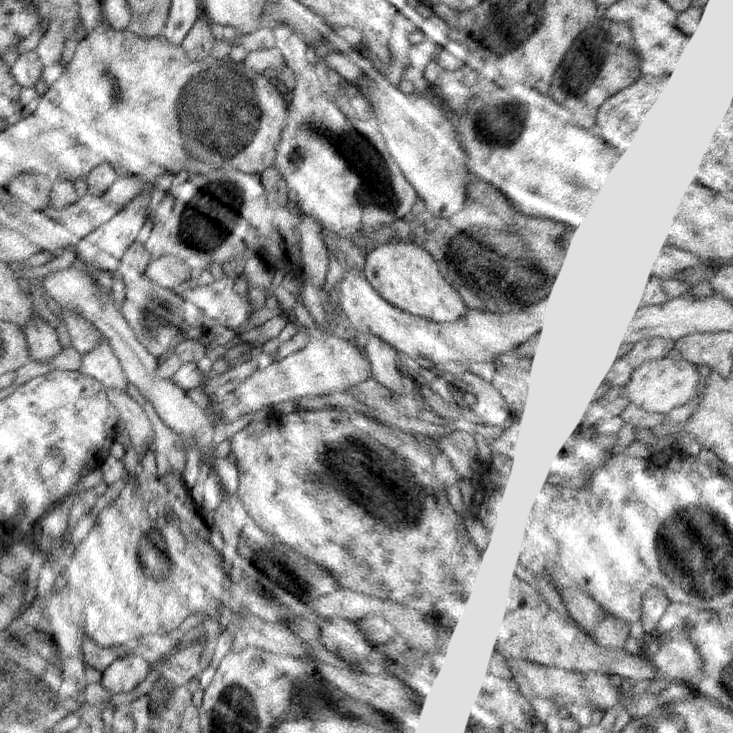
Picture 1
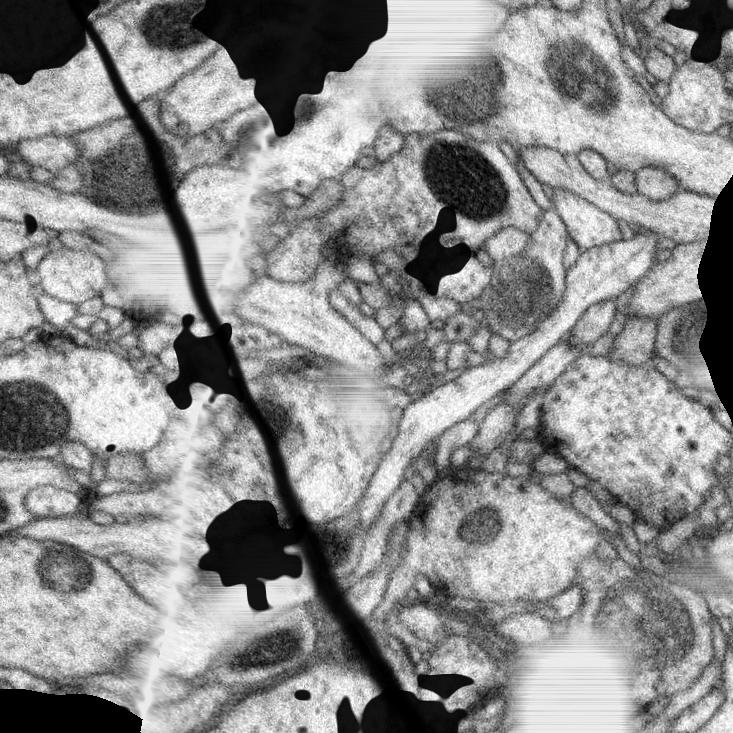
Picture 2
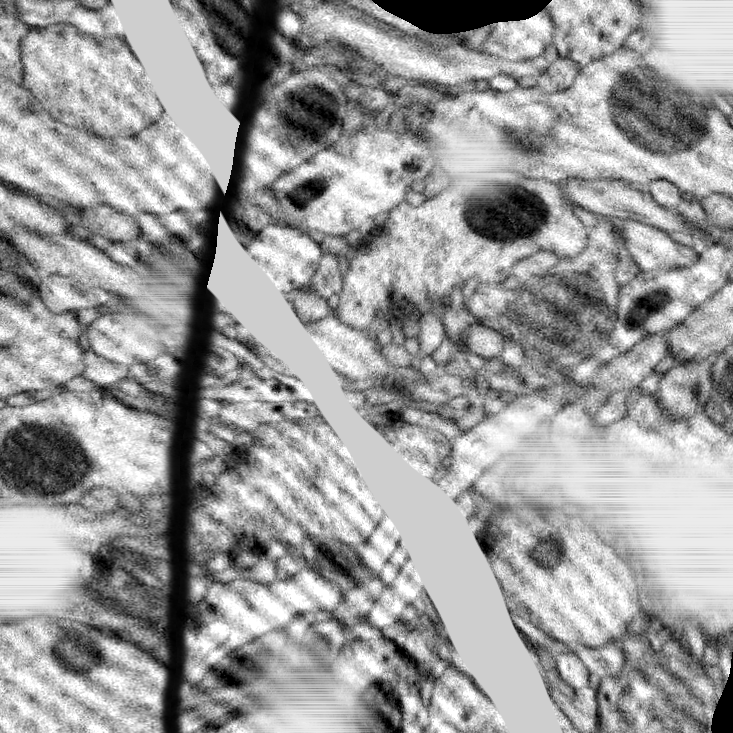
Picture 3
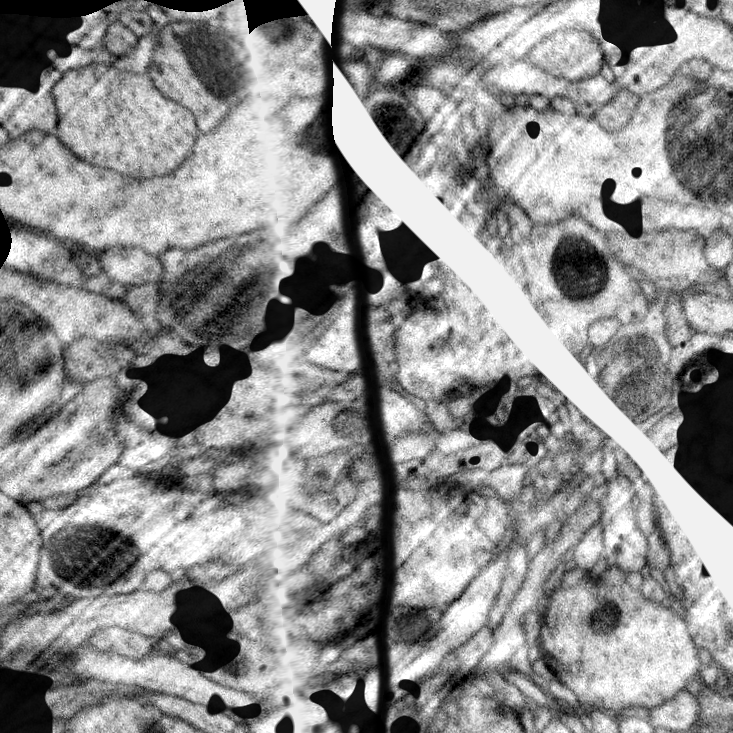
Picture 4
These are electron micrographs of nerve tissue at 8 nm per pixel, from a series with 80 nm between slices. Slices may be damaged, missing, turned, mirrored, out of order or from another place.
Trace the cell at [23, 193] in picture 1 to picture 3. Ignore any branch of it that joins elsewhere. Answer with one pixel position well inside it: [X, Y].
[724, 212]

